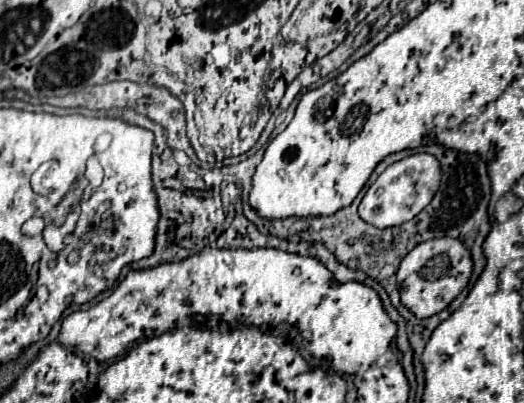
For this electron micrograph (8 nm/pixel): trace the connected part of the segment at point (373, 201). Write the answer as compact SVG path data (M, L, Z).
M417 153L411 157L405 157L393 165L389 165L377 181L367 189L361 205L359 205L359 217L365 223L371 223L379 229L395 227L405 221L411 221L417 213L421 213L437 193L441 183L441 169L433 155L429 153Z

